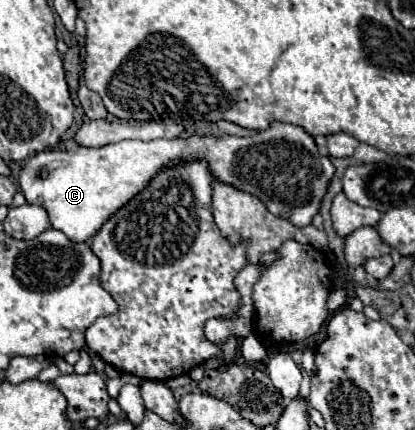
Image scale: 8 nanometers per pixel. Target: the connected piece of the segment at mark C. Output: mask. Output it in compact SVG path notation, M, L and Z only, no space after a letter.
M273 122L267 130L257 132L249 138L239 136L191 136L191 138L175 138L175 140L121 140L115 144L107 144L101 148L85 148L79 146L77 150L43 150L33 154L29 160L25 160L21 172L19 172L19 188L25 194L29 204L37 204L47 210L51 228L63 232L69 236L69 240L87 242L91 236L97 234L97 230L103 226L103 222L117 212L123 204L127 204L135 194L139 194L149 180L163 168L173 166L191 158L201 158L209 162L213 178L231 184L243 192L255 194L271 214L289 220L291 224L303 228L311 224L311 218L319 212L321 198L327 192L327 184L335 172L335 166L331 164L329 156L323 156L313 140L303 128L297 128L293 124L281 124Z

